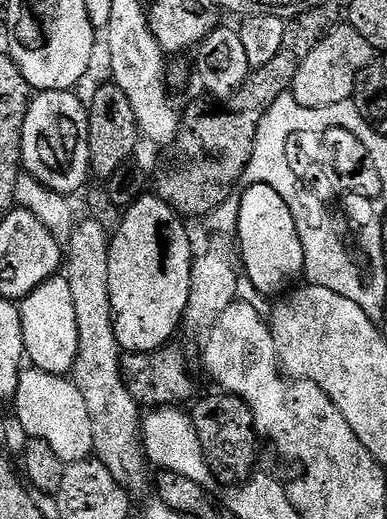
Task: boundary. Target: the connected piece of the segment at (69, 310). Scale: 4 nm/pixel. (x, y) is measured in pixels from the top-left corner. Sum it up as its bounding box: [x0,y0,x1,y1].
[20,274,79,376]

